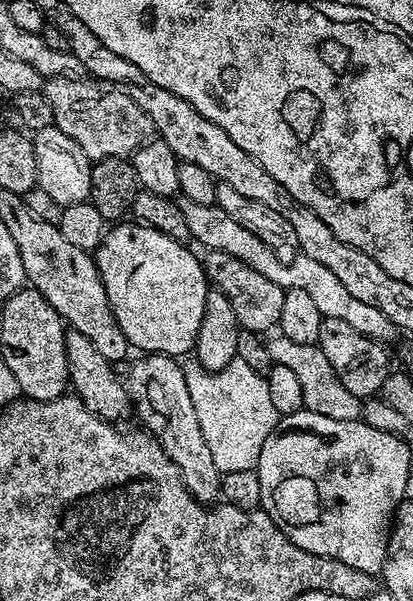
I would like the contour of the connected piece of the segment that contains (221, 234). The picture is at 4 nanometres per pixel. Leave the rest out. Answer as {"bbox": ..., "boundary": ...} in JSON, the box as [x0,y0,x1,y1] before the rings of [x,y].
{"bbox":[180,198,395,340],"boundary":[[[181,198],[180,204],[183,216],[187,216],[187,228],[191,228],[192,241],[202,242],[206,251],[231,252],[231,256],[243,260],[245,264],[255,268],[255,272],[267,276],[267,280],[279,284],[284,290],[299,288],[302,292],[307,292],[307,296],[315,300],[322,318],[344,320],[346,324],[351,324],[351,328],[355,328],[355,332],[363,332],[363,336],[376,340],[386,340],[385,338],[395,334],[395,327],[391,324],[391,320],[387,320],[387,316],[383,316],[379,308],[371,308],[371,304],[363,304],[363,300],[351,296],[351,292],[347,292],[347,287],[329,269],[323,268],[323,264],[318,264],[317,261],[311,260],[302,253],[298,253],[297,257],[290,262],[279,260],[279,256],[275,256],[275,252],[267,248],[267,244],[263,244],[263,240],[259,240],[255,232],[247,232],[243,224],[231,220],[231,216],[227,216],[227,212],[223,212],[221,206],[195,204],[186,198]]]}

